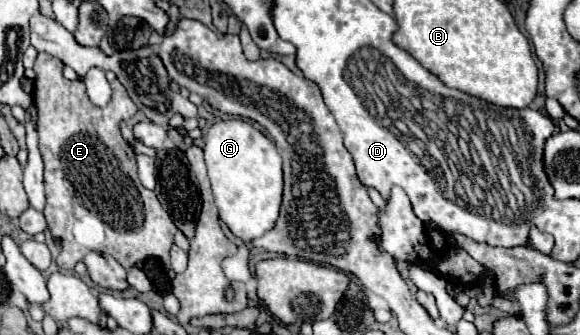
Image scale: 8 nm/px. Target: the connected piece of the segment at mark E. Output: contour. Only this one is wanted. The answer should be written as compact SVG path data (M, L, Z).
M41 52L41 54L37 56L37 60L35 60L33 70L37 72L37 74L35 74L35 80L33 80L33 102L35 102L35 108L37 108L39 152L41 152L43 162L45 162L45 194L47 194L47 204L45 204L45 212L43 212L43 214L45 214L45 218L47 218L49 232L51 232L53 236L57 236L57 238L63 238L59 262L63 262L67 270L69 270L69 266L71 266L71 270L73 270L73 266L75 266L77 262L81 262L87 252L93 250L93 252L99 252L99 254L111 254L111 256L113 256L119 264L123 264L125 268L133 268L137 262L143 262L143 260L147 260L147 258L157 258L165 268L169 268L169 250L171 250L171 246L173 246L173 238L175 238L177 228L175 228L175 224L171 222L167 210L163 210L163 206L159 204L155 192L151 192L151 190L147 190L147 188L141 186L141 182L139 182L139 178L137 178L135 152L133 152L133 148L131 148L131 146L123 140L123 136L121 136L119 122L125 120L125 118L131 118L131 116L137 112L137 106L131 102L131 98L127 98L123 84L119 84L117 80L113 80L113 96L111 96L111 100L109 100L109 104L107 104L105 108L99 108L99 106L95 106L95 104L89 100L89 96L87 96L87 92L85 92L83 80L71 82L71 80L67 80L67 78L61 74L63 64L61 64L55 56L49 56L49 54Z

